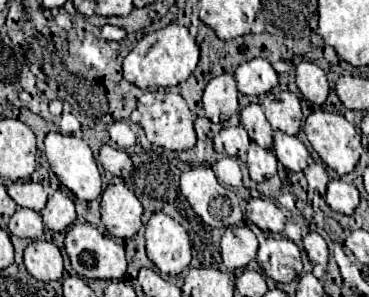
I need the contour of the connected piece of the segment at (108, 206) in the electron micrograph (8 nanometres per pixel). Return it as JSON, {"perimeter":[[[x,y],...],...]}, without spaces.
{"perimeter":[[[110,184],[102,192],[102,224],[116,238],[132,238],[142,228],[142,204],[124,184]]]}

